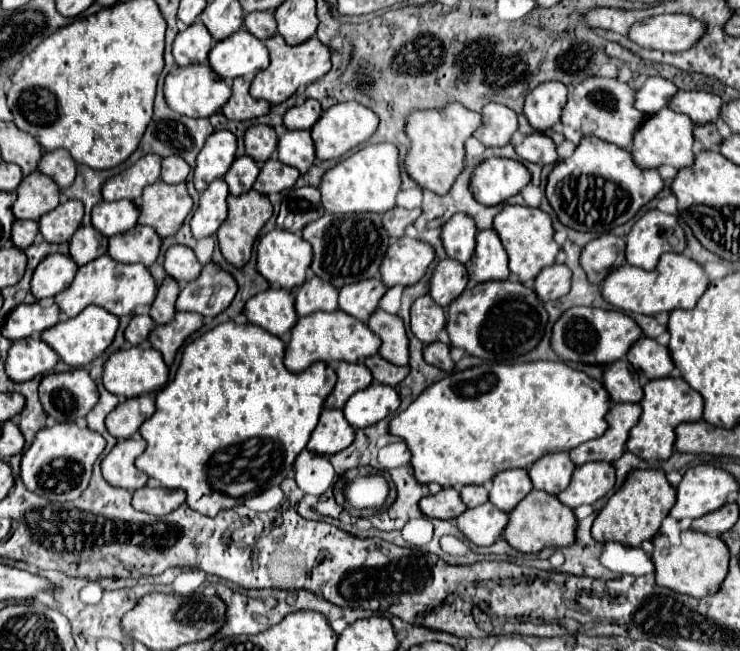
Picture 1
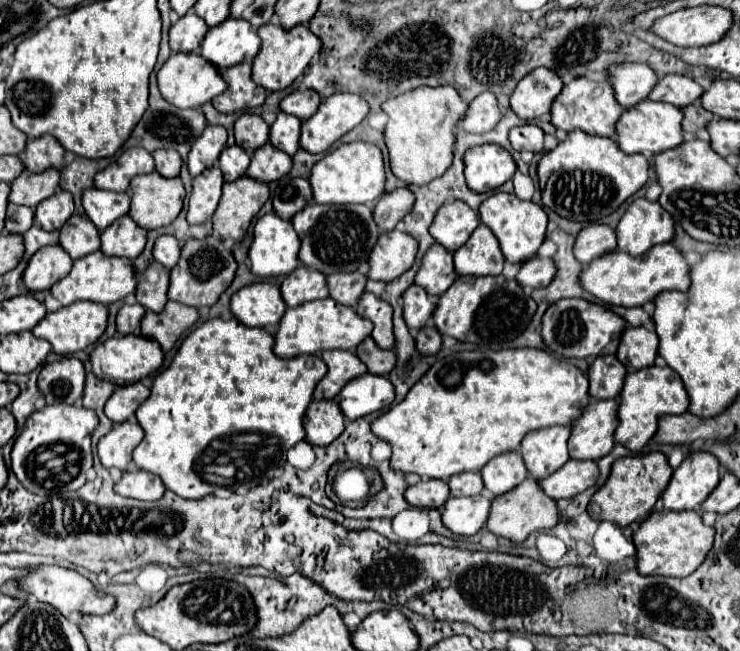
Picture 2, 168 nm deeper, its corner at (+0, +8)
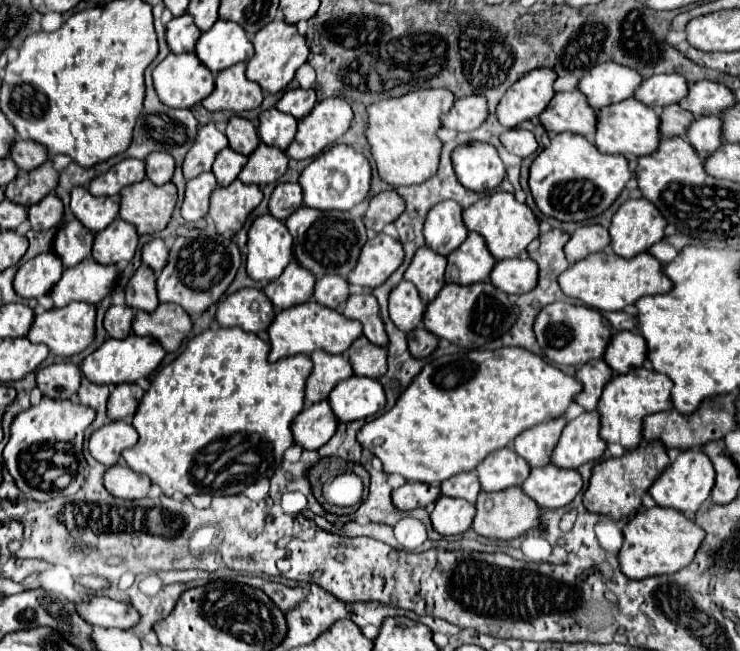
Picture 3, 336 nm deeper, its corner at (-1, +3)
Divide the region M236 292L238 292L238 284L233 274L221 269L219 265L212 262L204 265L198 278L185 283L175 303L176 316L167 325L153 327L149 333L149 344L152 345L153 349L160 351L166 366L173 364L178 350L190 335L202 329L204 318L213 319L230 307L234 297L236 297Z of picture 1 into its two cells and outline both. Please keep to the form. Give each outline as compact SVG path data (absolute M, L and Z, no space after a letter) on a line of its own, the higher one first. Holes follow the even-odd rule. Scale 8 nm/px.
M209 262L198 278L181 288L175 306L177 312L193 312L213 319L230 307L236 292L238 284L233 274Z
M177 312L167 325L153 327L149 333L149 344L160 351L166 366L171 366L184 342L202 329L203 321L203 315L198 313Z

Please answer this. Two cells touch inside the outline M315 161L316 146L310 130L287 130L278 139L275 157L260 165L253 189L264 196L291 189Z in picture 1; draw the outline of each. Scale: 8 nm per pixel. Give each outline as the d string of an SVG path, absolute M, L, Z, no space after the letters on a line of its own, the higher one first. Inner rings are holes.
M287 130L279 137L275 157L284 165L307 173L317 161L316 146L310 130Z
M277 157L268 159L260 166L253 189L264 196L293 188L300 177L298 169L280 163Z

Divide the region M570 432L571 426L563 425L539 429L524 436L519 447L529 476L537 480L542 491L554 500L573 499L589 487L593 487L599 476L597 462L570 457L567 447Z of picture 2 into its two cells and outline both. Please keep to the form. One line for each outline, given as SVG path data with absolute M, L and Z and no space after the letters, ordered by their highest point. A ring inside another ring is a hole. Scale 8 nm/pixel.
M555 425L524 436L519 452L529 476L535 480L543 479L569 461L567 443L570 432L571 426Z
M570 458L555 473L537 480L542 491L554 500L573 499L593 487L599 476L597 462Z

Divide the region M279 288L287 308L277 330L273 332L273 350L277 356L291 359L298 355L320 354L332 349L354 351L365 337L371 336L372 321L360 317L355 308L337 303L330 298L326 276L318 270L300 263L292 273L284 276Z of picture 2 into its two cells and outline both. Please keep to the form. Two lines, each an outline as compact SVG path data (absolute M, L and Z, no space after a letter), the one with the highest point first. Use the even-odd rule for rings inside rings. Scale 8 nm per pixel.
M299 264L279 286L282 299L287 308L299 307L308 301L328 298L326 276L316 269Z
M317 299L308 301L299 307L286 308L274 336L274 354L291 359L298 355L320 354L322 351L341 349L355 350L355 347L371 336L373 331L372 321L360 317L355 308L348 307L334 301L334 299Z

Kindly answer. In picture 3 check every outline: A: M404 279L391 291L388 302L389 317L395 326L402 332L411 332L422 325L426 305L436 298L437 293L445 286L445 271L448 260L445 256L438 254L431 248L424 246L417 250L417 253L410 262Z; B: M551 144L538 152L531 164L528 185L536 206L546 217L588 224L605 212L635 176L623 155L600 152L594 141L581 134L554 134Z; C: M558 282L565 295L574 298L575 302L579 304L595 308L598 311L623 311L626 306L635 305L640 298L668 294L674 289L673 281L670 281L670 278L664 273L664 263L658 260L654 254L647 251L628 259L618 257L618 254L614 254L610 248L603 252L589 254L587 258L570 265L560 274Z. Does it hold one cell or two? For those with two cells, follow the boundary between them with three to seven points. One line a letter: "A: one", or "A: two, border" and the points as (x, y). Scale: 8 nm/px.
A: two, border (404, 279), (407, 279), (414, 286), (420, 300), (425, 305)
B: one
C: one

